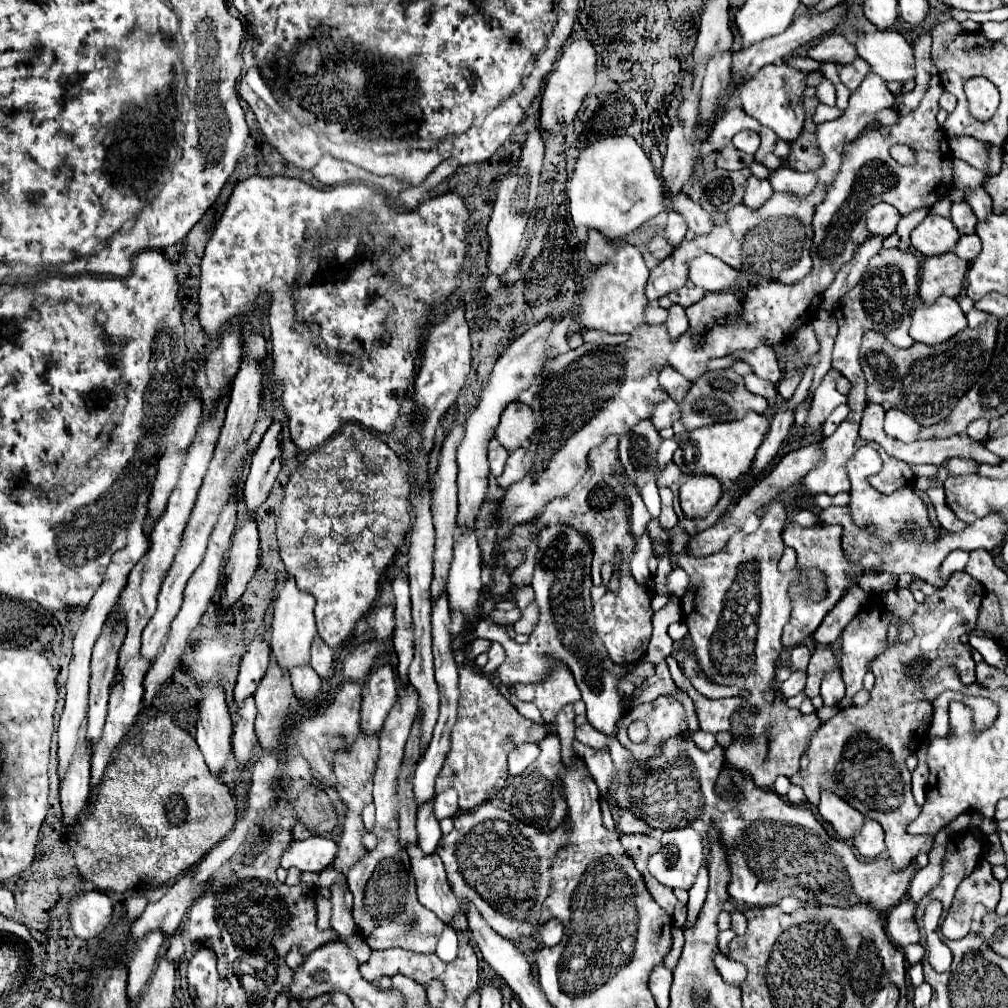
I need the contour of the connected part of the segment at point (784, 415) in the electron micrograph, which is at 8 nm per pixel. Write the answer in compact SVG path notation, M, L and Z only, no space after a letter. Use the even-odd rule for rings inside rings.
M778 410L770 422L770 430L762 442L762 446L758 448L754 466L752 466L752 476L760 474L770 460L776 456L778 448L782 446L782 442L788 438L790 434L790 426L794 424L794 410Z

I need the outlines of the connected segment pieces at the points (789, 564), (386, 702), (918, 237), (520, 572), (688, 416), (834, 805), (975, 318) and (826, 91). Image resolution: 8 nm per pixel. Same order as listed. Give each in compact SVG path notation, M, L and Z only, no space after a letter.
M786 548L780 562L778 562L778 570L780 572L790 572L790 570L794 570L794 566L796 566L796 552Z
M386 664L384 668L378 668L374 674L370 674L370 680L366 682L368 688L364 688L362 694L362 722L360 730L366 736L376 736L378 730L382 730L382 724L392 710L394 702L398 700L394 672Z
M928 214L924 222L912 230L910 238L912 238L912 246L920 254L934 256L934 254L952 252L960 234L948 218Z
M532 534L530 546L525 553L525 561L515 571L510 573L511 581L517 587L531 585L533 572L536 566L536 554L538 553L537 535Z
M732 368L714 370L710 374L700 376L692 384L692 388L690 388L690 392L688 392L688 396L684 398L684 404L682 404L682 424L690 432L694 428L702 428L702 426L716 424L716 422L734 422L738 418L744 418L746 412L764 414L766 408L768 408L766 398L748 392L744 382L742 382L742 376L736 374Z
M822 792L818 812L826 822L832 824L842 840L852 840L864 824L864 816L842 798L838 798L834 792Z
M972 308L972 310L966 314L966 318L968 318L968 326L970 326L970 328L976 328L976 326L980 326L982 322L990 320L992 316L990 316L988 312L980 312L980 310Z
M824 80L816 90L818 90L818 98L820 98L822 104L834 106L834 102L836 102L836 92L834 92L834 86L832 86L830 80Z

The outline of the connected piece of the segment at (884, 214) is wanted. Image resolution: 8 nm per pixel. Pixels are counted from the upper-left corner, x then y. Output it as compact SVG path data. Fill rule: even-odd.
M876 204L866 212L866 226L872 234L880 236L892 236L896 232L896 224L902 218L902 214L888 204Z

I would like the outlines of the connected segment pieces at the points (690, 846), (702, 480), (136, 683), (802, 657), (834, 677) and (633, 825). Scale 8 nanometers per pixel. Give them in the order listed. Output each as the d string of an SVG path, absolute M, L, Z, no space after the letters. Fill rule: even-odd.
M694 828L666 830L660 838L662 850L656 852L650 862L650 874L668 888L688 890L704 862L704 838Z
M690 476L680 486L680 506L686 518L704 518L720 500L722 486L710 476Z
M140 654L134 656L134 658L130 658L130 660L126 662L126 668L122 670L122 680L120 680L118 684L114 684L112 690L110 690L108 716L106 716L104 734L102 734L102 738L100 738L100 742L98 742L98 748L96 748L94 756L92 756L92 770L90 770L92 788L98 786L98 782L102 780L104 770L106 770L106 766L108 766L108 762L110 762L110 756L112 756L114 748L122 742L122 738L128 734L128 730L130 730L130 728L134 726L134 722L136 722L136 716L138 716L138 712L140 712L140 706L142 706L144 676L146 676L146 672L148 672L150 666L152 666L152 664L150 664L146 658L142 658Z
M806 644L792 648L792 652L790 652L790 668L792 670L804 672L806 666L808 666L808 660L810 660L810 648Z
M836 668L822 682L820 696L824 700L824 706L838 706L838 702L844 698L844 690L846 688L844 688L844 682L840 676L840 668Z
M628 812L620 816L618 830L624 834L650 834L652 832L652 828L646 822L642 822L640 818L636 818L634 814L628 814Z

